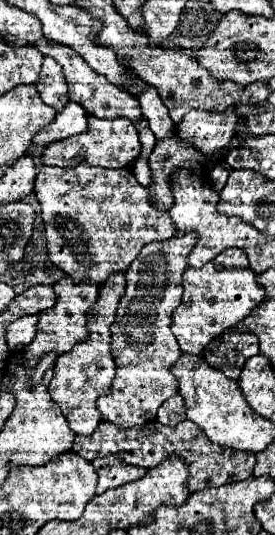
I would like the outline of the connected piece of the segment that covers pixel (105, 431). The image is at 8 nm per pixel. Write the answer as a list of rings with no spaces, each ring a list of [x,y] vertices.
[[[100,421],[94,435],[88,435],[88,437],[78,435],[74,439],[72,451],[76,451],[80,457],[84,457],[88,461],[106,457],[108,453],[112,453],[112,455],[118,455],[124,463],[138,465],[138,467],[156,467],[166,457],[166,453],[180,455],[190,465],[190,479],[188,479],[190,491],[200,491],[206,487],[220,487],[220,485],[226,485],[232,481],[248,479],[248,477],[252,477],[252,467],[256,463],[252,453],[242,453],[242,451],[214,445],[204,435],[204,431],[200,431],[200,427],[196,427],[190,421],[182,421],[176,427],[166,427],[166,425],[154,421],[154,423],[148,423],[146,427],[136,427],[136,431],[134,431],[134,427],[122,429],[110,421]]]

